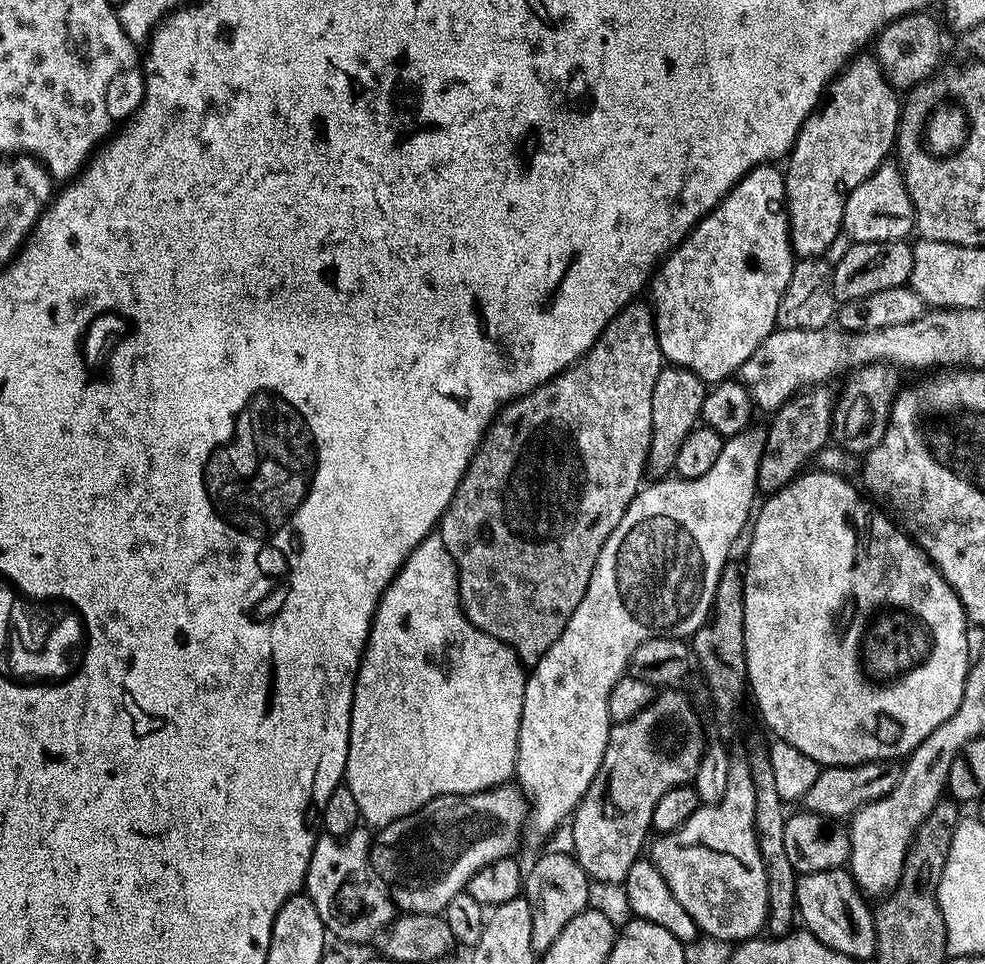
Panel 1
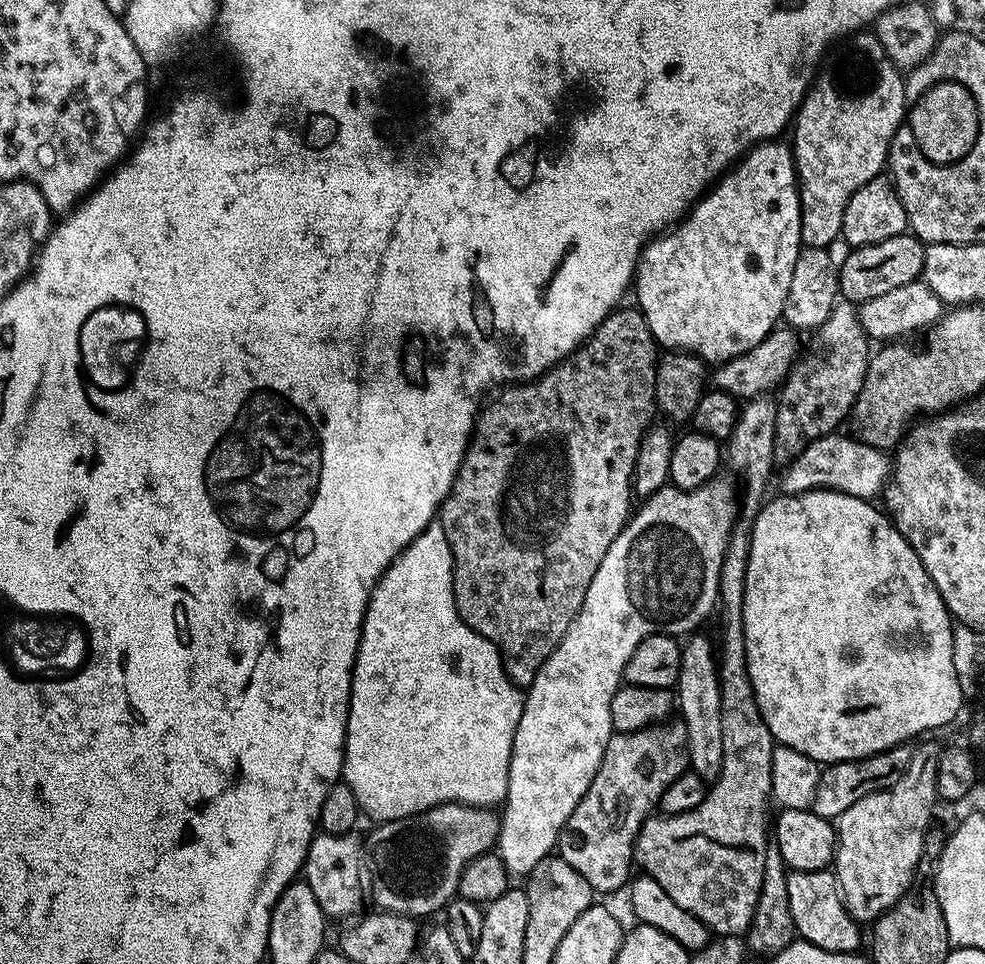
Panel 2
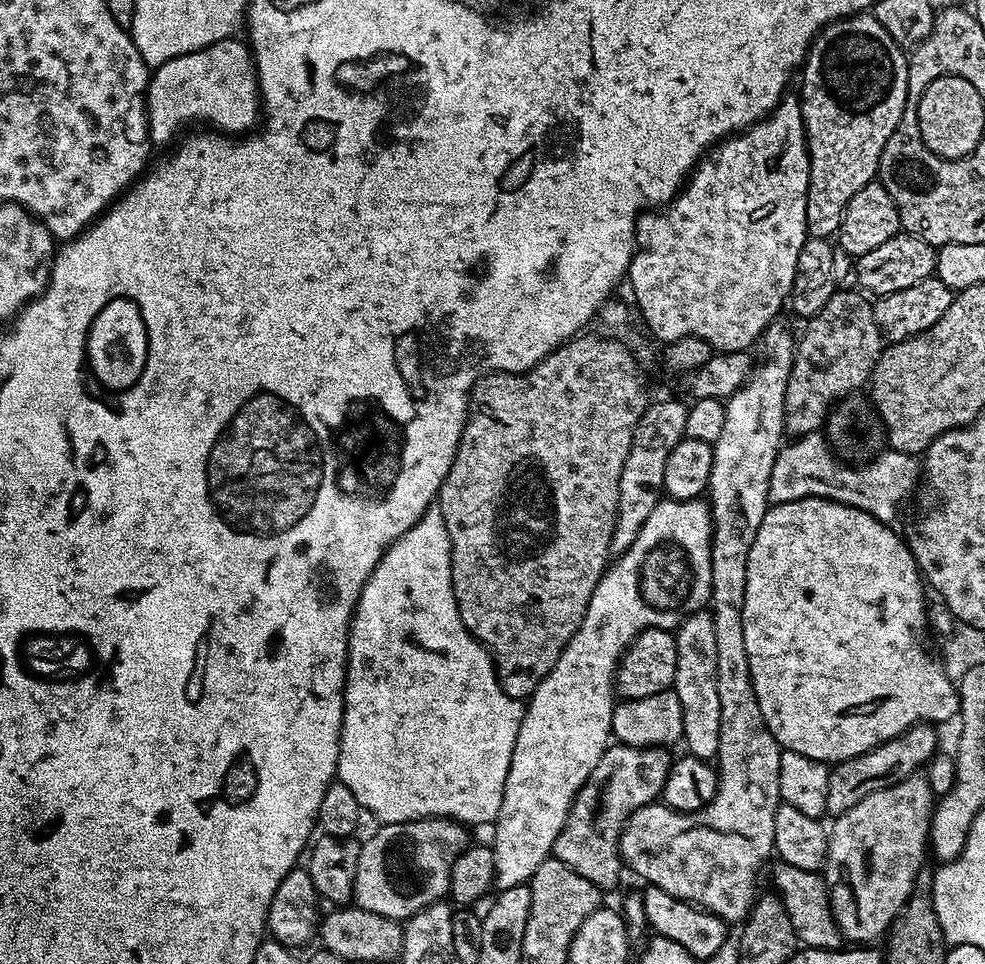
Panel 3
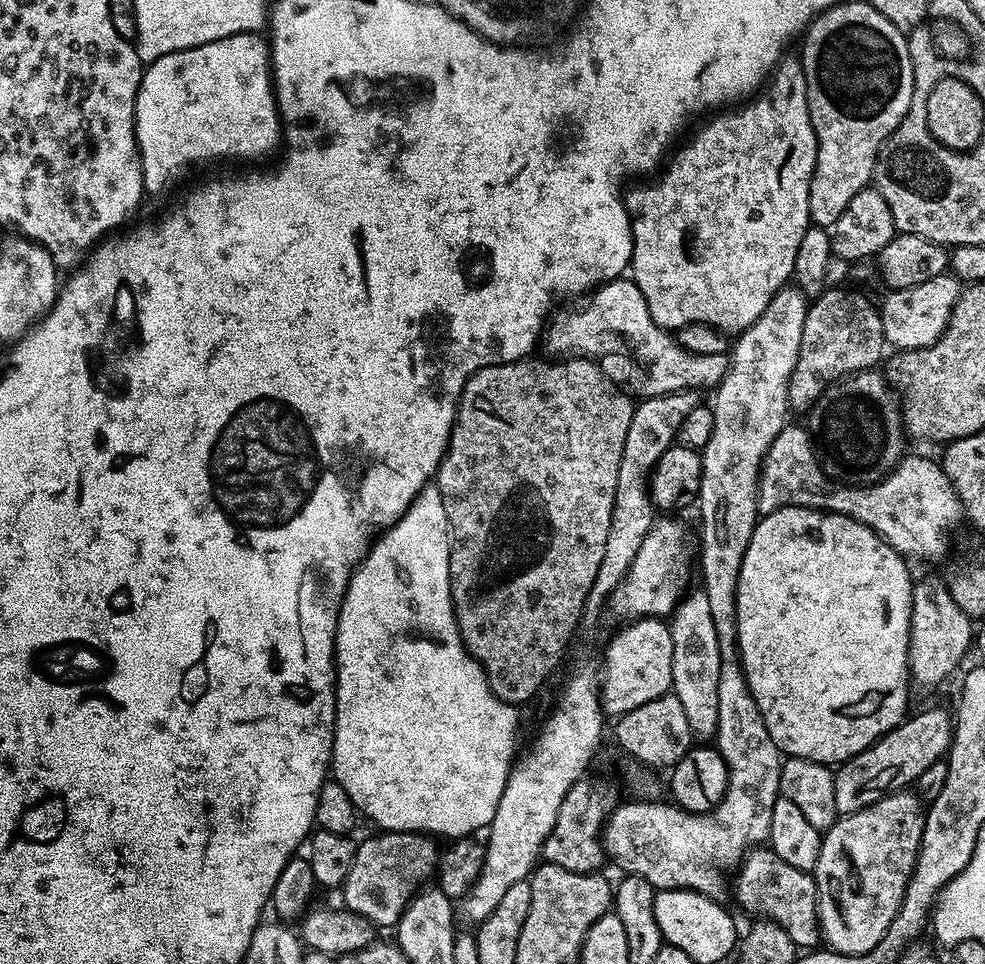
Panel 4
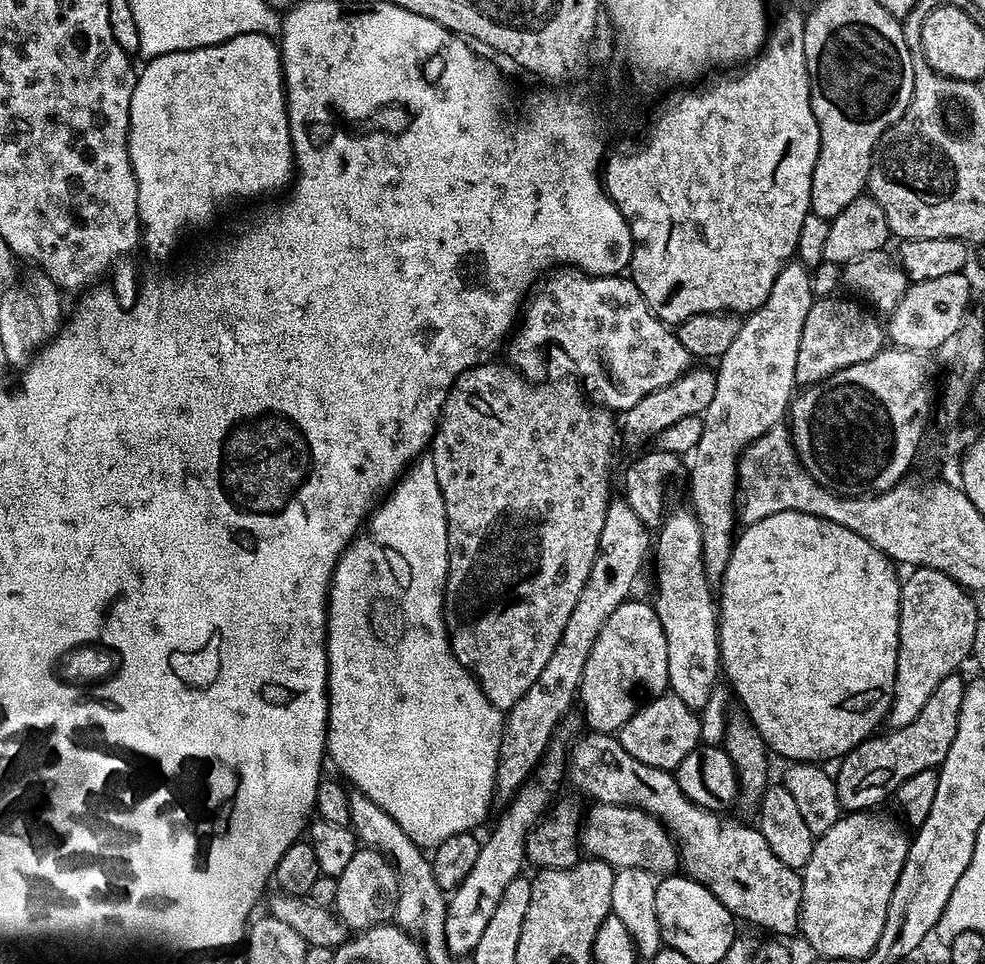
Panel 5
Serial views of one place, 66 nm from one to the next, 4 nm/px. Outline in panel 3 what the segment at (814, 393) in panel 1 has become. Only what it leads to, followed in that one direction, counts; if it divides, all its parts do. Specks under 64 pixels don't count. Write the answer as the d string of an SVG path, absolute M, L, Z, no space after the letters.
M837 290L818 310L818 314L807 317L804 333L799 333L792 354L792 369L786 382L786 402L784 403L784 431L789 437L805 436L811 432L820 432L825 427L828 414L834 405L846 396L859 393L860 388L869 383L872 371L878 362L880 353L886 347L886 341L880 335L880 327L874 318L873 301L863 291L844 292Z

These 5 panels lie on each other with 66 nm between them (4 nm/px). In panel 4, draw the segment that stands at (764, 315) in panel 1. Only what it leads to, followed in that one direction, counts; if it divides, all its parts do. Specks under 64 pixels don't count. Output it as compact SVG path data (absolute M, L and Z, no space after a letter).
M781 59L780 63L776 65L767 81L766 90L731 110L724 110L716 114L721 114L721 116L716 116L709 124L702 125L689 138L688 144L682 145L683 143L681 143L671 153L670 159L663 165L662 171L655 177L657 180L653 184L640 182L637 183L640 184L637 188L632 188L629 192L627 189L623 193L624 207L627 208L628 219L632 222L630 279L636 283L638 290L642 290L642 298L646 298L650 318L654 318L654 322L660 328L675 330L687 324L709 324L711 328L717 328L719 332L725 334L745 332L760 317L762 310L766 310L766 306L770 306L770 298L774 298L776 291L785 287L792 280L794 258L798 255L798 242L802 242L802 234L806 234L806 230L810 227L808 195L810 194L812 171L816 165L816 135L814 134L814 126L810 122L808 103L806 102L804 65L799 59L788 59Z

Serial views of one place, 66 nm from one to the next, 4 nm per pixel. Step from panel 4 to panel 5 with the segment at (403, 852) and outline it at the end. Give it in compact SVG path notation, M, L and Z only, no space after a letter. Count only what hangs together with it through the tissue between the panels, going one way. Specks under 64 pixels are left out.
M357 847L354 858L340 876L335 877L336 904L334 911L338 919L349 930L363 930L374 924L393 919L396 911L396 874L384 853L373 848Z

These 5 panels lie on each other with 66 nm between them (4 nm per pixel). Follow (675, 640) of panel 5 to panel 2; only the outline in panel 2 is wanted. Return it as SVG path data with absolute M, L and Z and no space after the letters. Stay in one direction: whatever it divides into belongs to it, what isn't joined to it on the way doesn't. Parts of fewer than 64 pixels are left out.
M692 634L683 641L680 653L680 676L674 685L674 696L678 701L678 716L684 721L688 735L688 754L691 771L706 782L715 781L722 766L722 710L720 709L720 674L718 671L718 652L706 637Z

